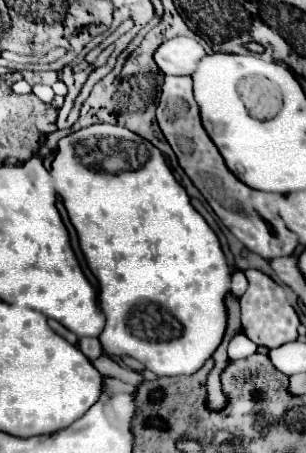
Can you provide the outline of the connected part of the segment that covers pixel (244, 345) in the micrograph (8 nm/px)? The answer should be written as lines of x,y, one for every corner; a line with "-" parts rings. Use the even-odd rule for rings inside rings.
242,331
234,333
234,337
228,343
228,357
230,359
244,359
252,353
256,353
256,343
252,343

